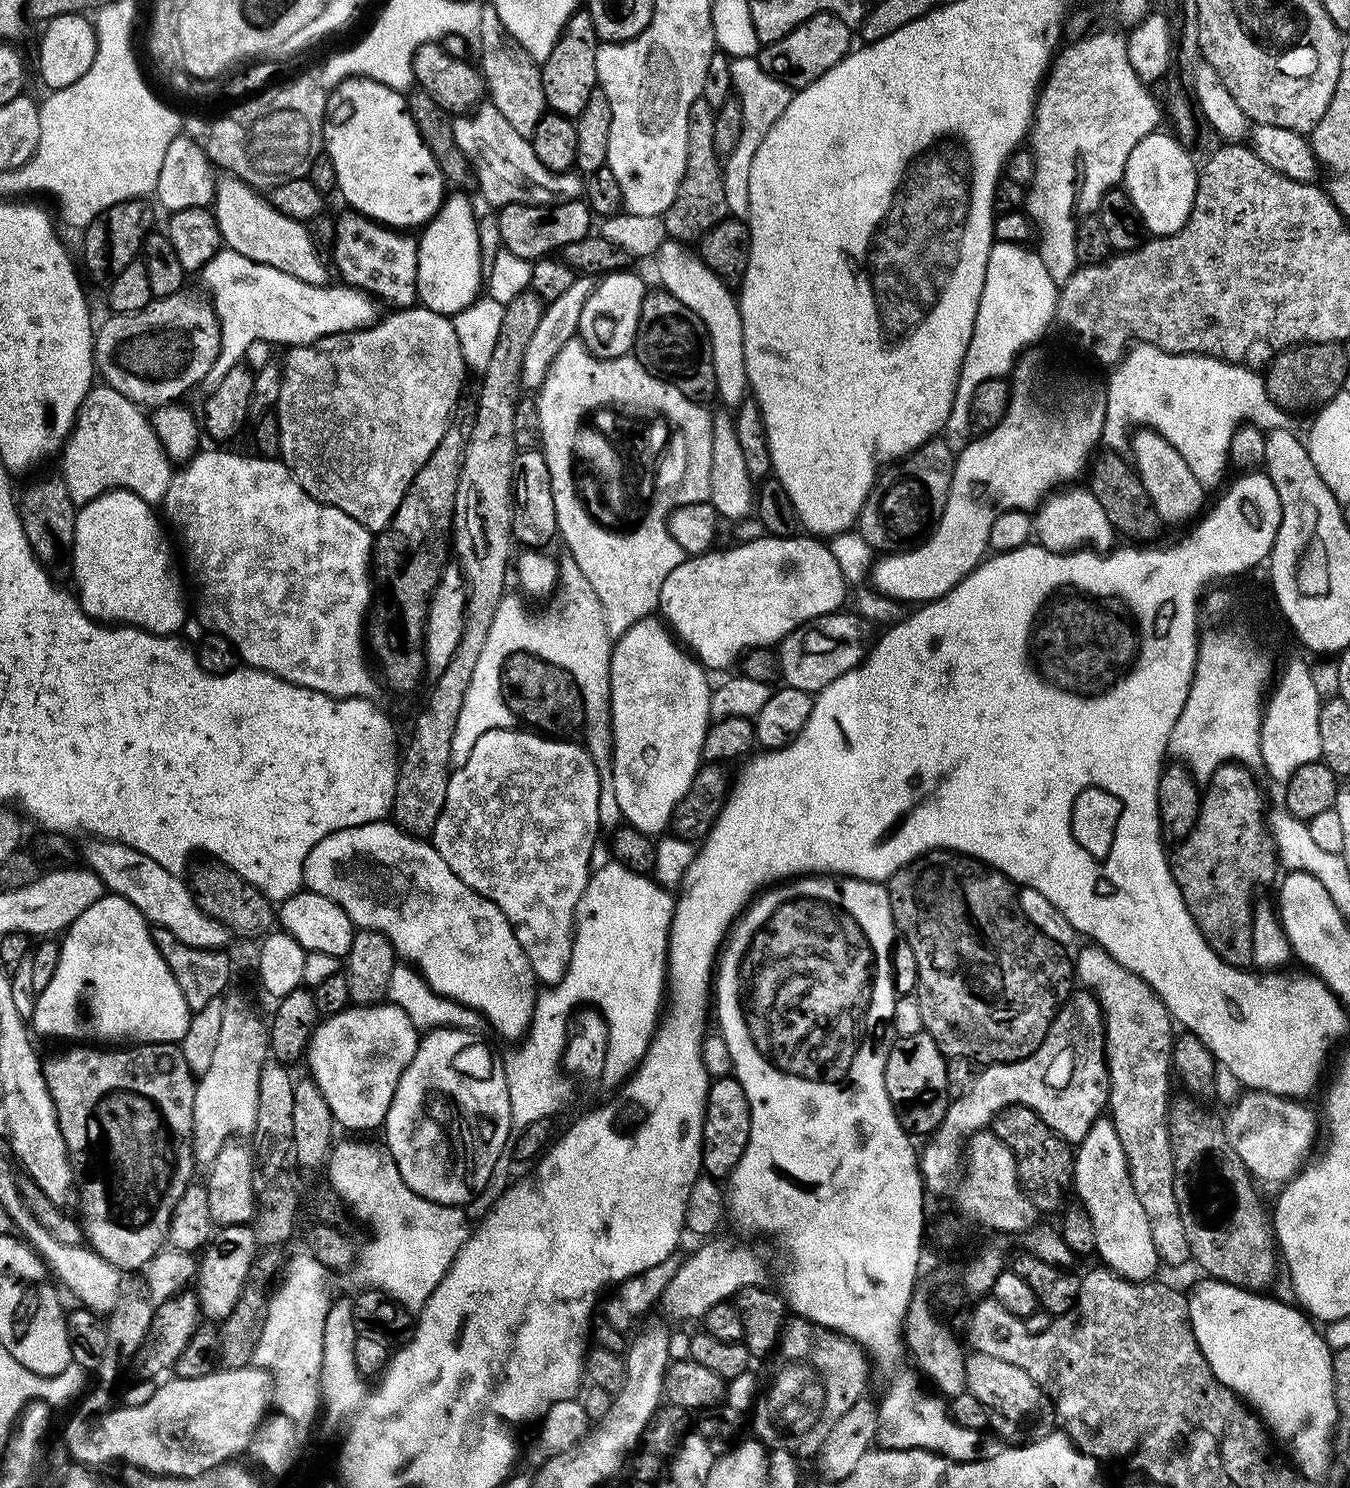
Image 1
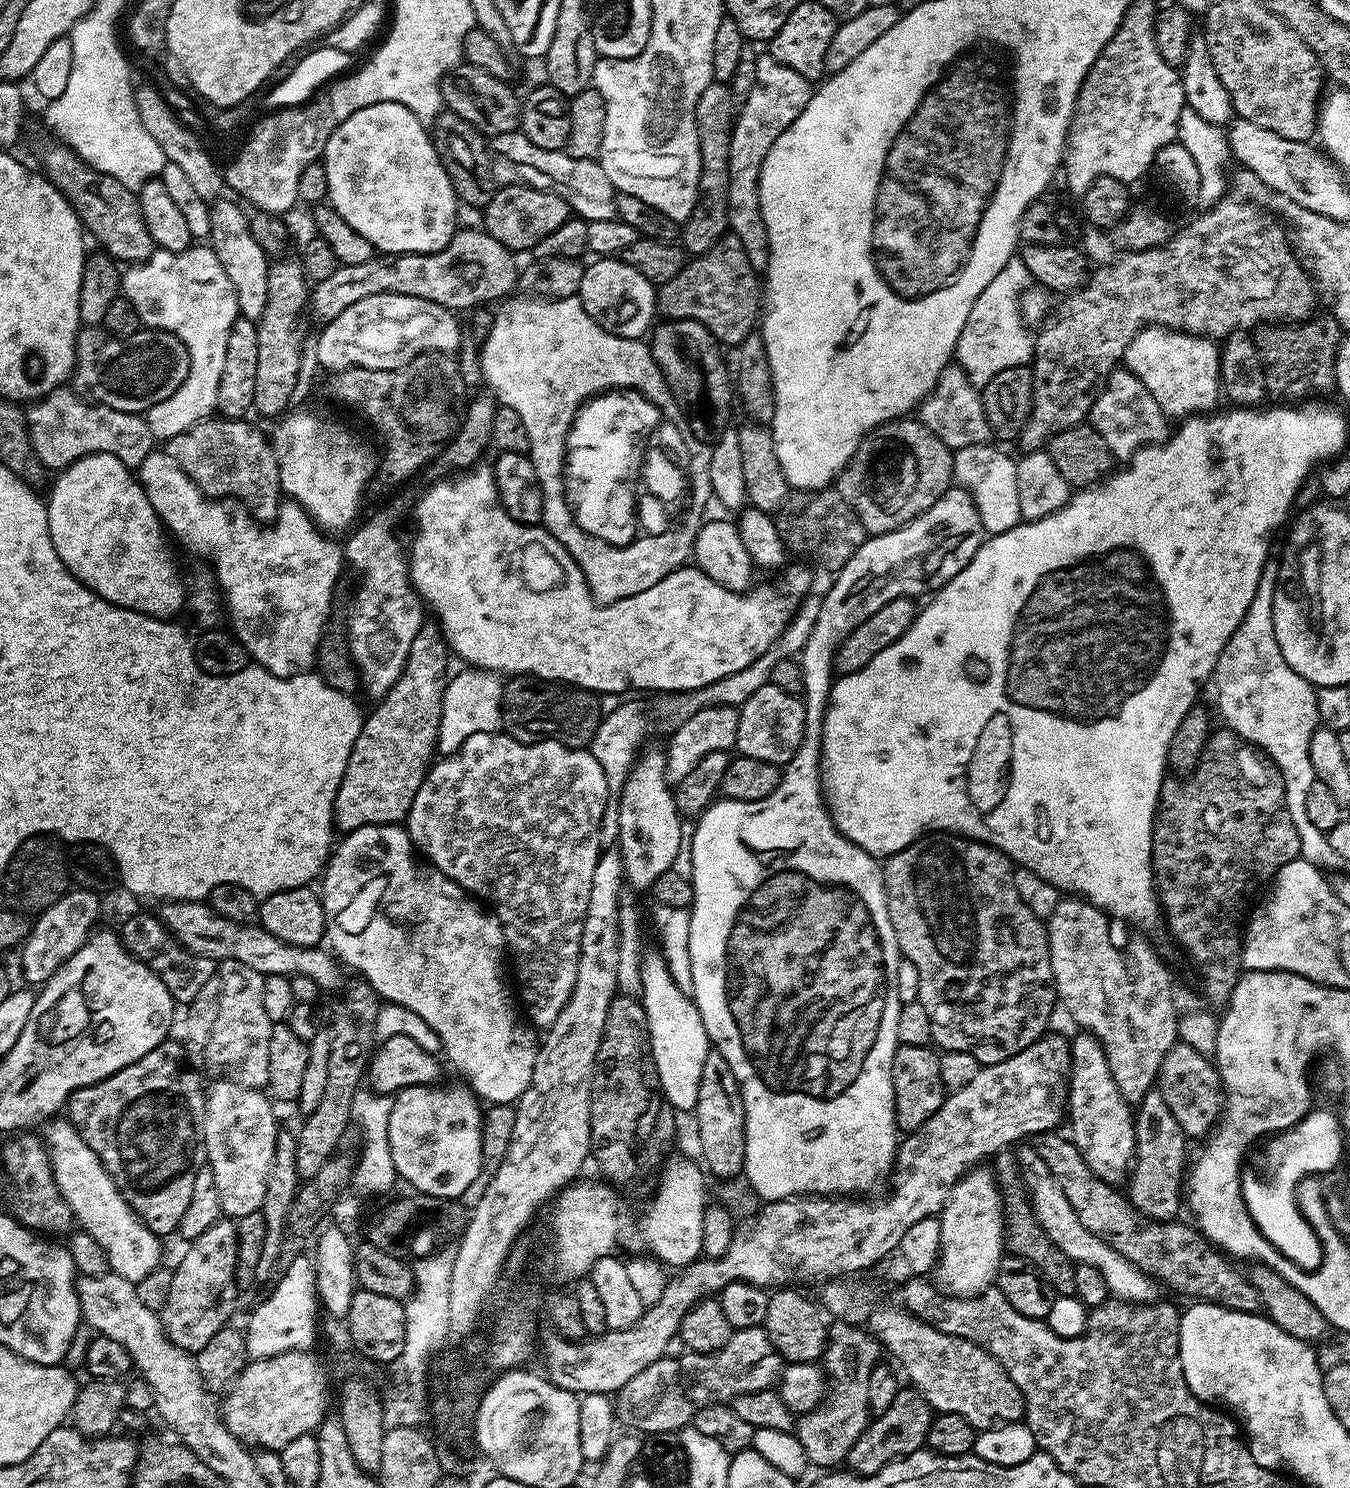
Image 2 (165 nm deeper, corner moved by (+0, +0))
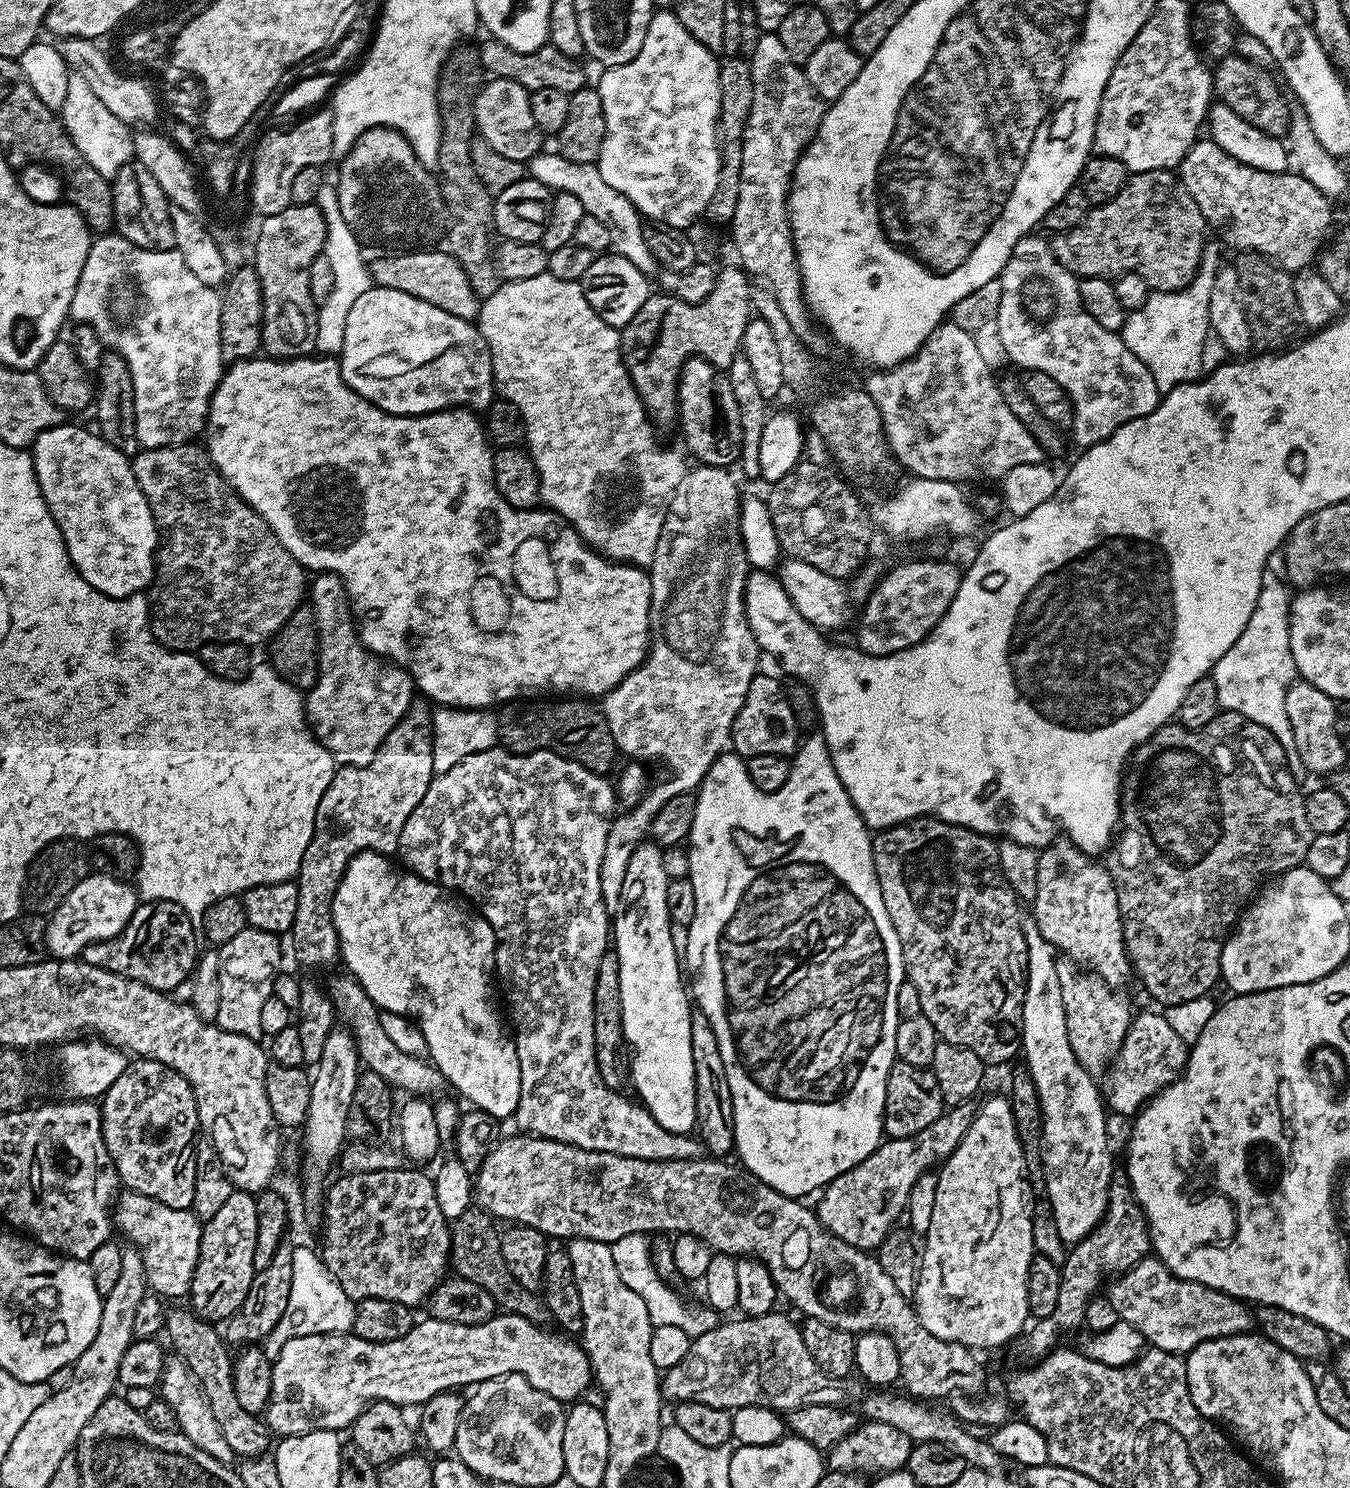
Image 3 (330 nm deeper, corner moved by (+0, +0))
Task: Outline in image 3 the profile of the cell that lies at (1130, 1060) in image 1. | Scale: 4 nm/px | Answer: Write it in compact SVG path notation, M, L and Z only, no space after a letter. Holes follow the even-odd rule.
M1057 838L1045 848L1039 849L1038 858L1038 894L1030 902L1031 919L1036 921L1042 938L1050 941L1057 953L1063 954L1075 964L1087 971L1096 973L1113 986L1120 986L1127 976L1133 975L1132 963L1128 960L1128 951L1122 934L1122 918L1118 910L1118 890L1112 881L1112 873L1093 857L1088 856L1067 838Z

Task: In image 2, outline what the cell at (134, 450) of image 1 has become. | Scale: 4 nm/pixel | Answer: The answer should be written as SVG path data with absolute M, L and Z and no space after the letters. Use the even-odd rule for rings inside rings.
M68 386L55 388L49 396L35 401L26 415L30 442L48 470L69 468L90 454L114 454L114 458L121 460L127 468L136 470L146 454L154 451L154 437L143 415L93 404L76 395Z

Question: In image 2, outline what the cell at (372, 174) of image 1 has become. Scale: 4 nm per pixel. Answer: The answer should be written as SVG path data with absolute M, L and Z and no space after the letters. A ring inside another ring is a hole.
M378 102L374 106L362 106L362 110L354 110L354 114L350 114L350 118L339 121L336 129L330 134L324 147L322 161L328 183L327 203L331 204L334 210L338 210L338 214L342 214L342 218L346 218L346 222L350 222L350 226L354 226L354 230L358 230L358 234L362 234L362 238L366 238L366 242L370 242L377 253L397 256L403 252L437 252L446 247L452 235L458 231L455 214L456 192L438 158L425 121L419 120L406 106L402 106L398 102Z

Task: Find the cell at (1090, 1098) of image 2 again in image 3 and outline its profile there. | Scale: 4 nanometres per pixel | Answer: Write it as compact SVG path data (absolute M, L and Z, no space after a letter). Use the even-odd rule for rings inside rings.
M1067 958L1057 959L1058 966L1058 986L1062 986L1062 1006L1066 1006L1066 1034L1070 1038L1070 1050L1082 1062L1086 1071L1099 1074L1111 1065L1116 1058L1116 1052L1122 1046L1122 1042L1128 1028L1132 1024L1134 1009L1128 1005L1126 997L1120 993L1120 990L1114 990L1113 985L1103 980L1096 973L1085 970L1081 965L1075 964L1073 960Z

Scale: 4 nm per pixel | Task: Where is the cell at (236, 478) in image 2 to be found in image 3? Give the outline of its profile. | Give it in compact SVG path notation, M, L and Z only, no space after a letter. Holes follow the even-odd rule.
M189 442L186 444L171 444L161 448L141 448L135 456L131 457L131 462L134 478L138 478L138 486L142 490L142 494L146 494L146 502L154 514L154 522L158 533L158 547L156 550L158 563L155 577L150 585L150 615L152 618L152 633L156 641L162 647L169 648L171 652L190 653L195 653L210 642L238 642L249 646L257 646L256 644L267 645L276 632L282 630L282 626L288 621L290 614L294 614L294 610L301 607L303 600L300 599L303 596L305 599L306 596L306 580L304 584L306 569L296 561L294 554L290 554L290 550L286 550L286 546L282 546L282 542L278 540L274 530L270 528L266 521L220 477L220 472L212 465L212 460L201 445L199 448L196 442Z

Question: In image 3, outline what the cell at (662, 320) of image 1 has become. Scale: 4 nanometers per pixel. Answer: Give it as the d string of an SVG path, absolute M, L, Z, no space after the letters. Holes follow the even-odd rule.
M692 356L680 368L680 383L676 386L678 401L678 425L684 431L682 444L690 453L691 459L696 459L701 465L710 468L731 469L739 461L742 446L742 421L738 419L738 402L734 398L734 390L730 390L727 375L721 369L715 368L710 361L700 356Z

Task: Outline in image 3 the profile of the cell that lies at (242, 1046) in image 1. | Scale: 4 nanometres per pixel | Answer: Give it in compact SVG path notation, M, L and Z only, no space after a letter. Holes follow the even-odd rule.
M246 927L242 934L219 945L221 958L218 982L222 985L222 999L214 1022L222 1030L248 1036L254 1041L259 1041L264 1036L262 1006L273 996L272 987L282 968L280 944L276 940L279 939L275 932Z

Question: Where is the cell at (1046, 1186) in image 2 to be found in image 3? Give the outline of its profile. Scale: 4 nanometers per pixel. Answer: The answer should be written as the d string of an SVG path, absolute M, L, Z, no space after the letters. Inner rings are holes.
M1139 1260L1135 1268L1117 1275L1115 1280L1116 1284L1109 1283L1106 1288L1110 1306L1114 1306L1120 1319L1138 1330L1153 1348L1187 1354L1207 1340L1217 1340L1219 1336L1243 1336L1253 1331L1254 1312L1245 1301L1210 1286L1173 1276L1161 1260Z

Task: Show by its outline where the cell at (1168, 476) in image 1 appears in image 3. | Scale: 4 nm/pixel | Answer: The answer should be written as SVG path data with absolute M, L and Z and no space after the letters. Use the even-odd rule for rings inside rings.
M1029 234L1018 242L1018 246L1014 246L1012 257L1006 262L1004 271L1000 273L998 279L1002 284L1001 305L998 306L998 331L1001 335L1001 344L1005 347L1007 359L1013 364L1016 363L1020 370L1029 372L1045 372L1050 374L1050 378L1054 378L1054 382L1058 382L1058 386L1062 386L1062 390L1066 390L1066 394L1072 400L1072 423L1070 425L1070 433L1074 439L1080 443L1081 449L1093 448L1095 444L1103 444L1104 441L1110 439L1119 428L1126 426L1126 422L1130 422L1134 418L1142 418L1146 414L1150 414L1160 404L1161 393L1158 386L1154 382L1154 378L1150 374L1150 370L1143 364L1138 357L1127 348L1124 344L1123 335L1103 329L1090 316L1084 308L1084 303L1079 294L1080 280L1072 275L1070 270L1066 270L1066 266L1062 266L1058 262L1058 258L1054 258L1049 241L1039 240L1036 234Z

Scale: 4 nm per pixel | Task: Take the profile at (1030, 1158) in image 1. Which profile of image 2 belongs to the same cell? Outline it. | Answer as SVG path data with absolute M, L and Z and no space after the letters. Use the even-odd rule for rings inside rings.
M1051 1131L1035 1137L1034 1147L1038 1154L1042 1154L1042 1162L1050 1166L1050 1174L1054 1174L1058 1186L1062 1186L1062 1194L1066 1194L1070 1206L1074 1206L1078 1222L1082 1222L1090 1234L1102 1238L1102 1242L1118 1250L1118 1254L1141 1268L1147 1276L1155 1278L1161 1285L1169 1284L1184 1296L1192 1296L1188 1298L1193 1301L1217 1304L1235 1312L1261 1311L1260 1295L1251 1279L1245 1273L1243 1276L1235 1268L1237 1265L1209 1244L1191 1223L1151 1220L1144 1216L1128 1201L1123 1191L1098 1178L1098 1174L1086 1166L1082 1154L1067 1135L1056 1135Z

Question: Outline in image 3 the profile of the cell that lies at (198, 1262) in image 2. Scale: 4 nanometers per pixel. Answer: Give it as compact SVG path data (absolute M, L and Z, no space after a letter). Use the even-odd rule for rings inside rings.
M233 1190L218 1214L202 1224L200 1257L190 1293L190 1307L196 1315L209 1322L226 1322L240 1309L246 1298L246 1290L250 1290L250 1282L256 1276L254 1246L257 1242L256 1196L251 1192Z

